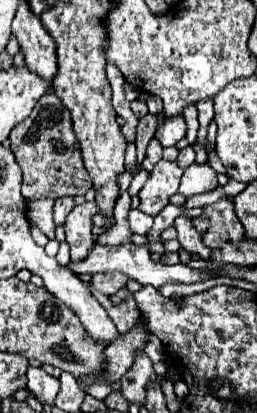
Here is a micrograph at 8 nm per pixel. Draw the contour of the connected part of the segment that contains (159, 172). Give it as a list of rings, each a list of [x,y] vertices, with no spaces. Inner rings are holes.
[[[159,160],[137,194],[141,200],[139,210],[143,214],[157,216],[169,204],[169,198],[179,190],[181,176],[183,176],[183,168],[179,168],[177,162]]]

